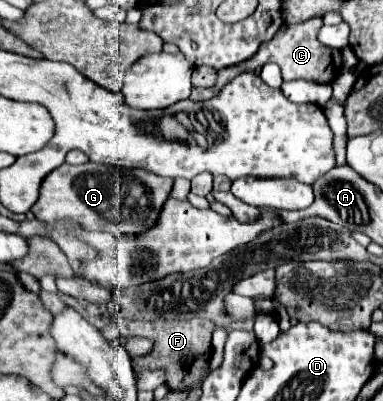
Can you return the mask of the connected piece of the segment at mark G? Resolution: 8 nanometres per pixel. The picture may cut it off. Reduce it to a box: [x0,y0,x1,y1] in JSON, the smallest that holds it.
[32,163,172,265]

